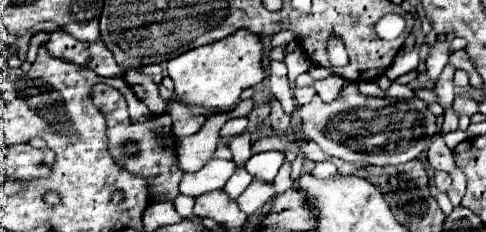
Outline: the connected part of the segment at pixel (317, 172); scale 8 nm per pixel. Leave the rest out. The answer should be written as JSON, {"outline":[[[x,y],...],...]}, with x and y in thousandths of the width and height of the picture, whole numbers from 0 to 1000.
{"outline":[[[665,694],[648,707],[642,750],[652,767],[675,767],[695,754],[691,720],[677,694]]]}

